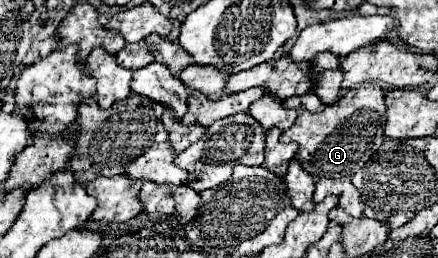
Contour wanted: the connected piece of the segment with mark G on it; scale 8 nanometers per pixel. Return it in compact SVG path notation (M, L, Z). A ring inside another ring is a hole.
M363 83L347 91L337 103L327 105L321 113L303 111L293 127L281 133L281 143L297 143L297 159L313 177L351 177L383 145L385 129L385 91L375 83Z

